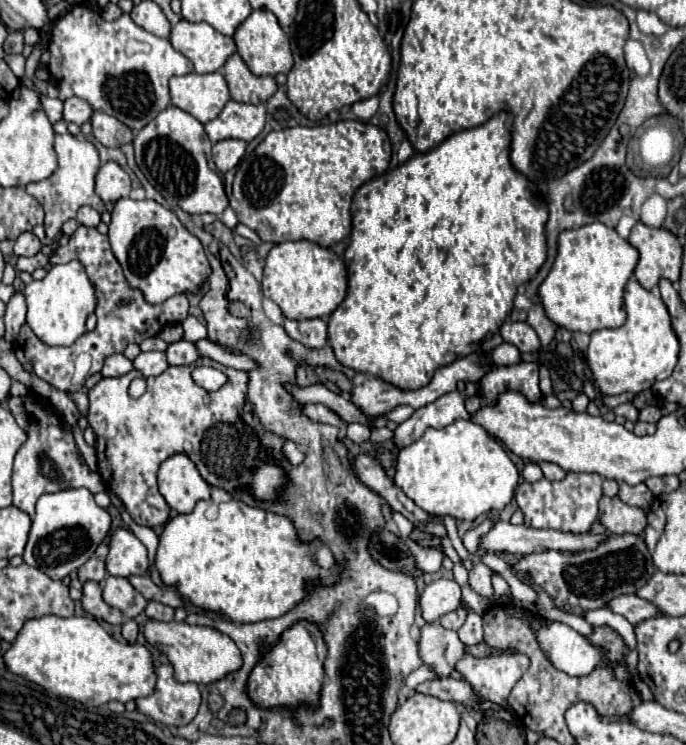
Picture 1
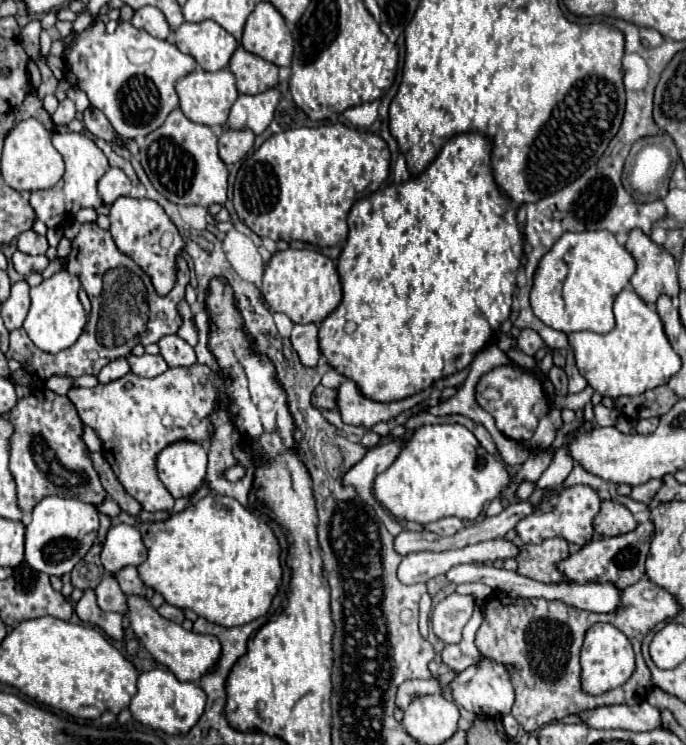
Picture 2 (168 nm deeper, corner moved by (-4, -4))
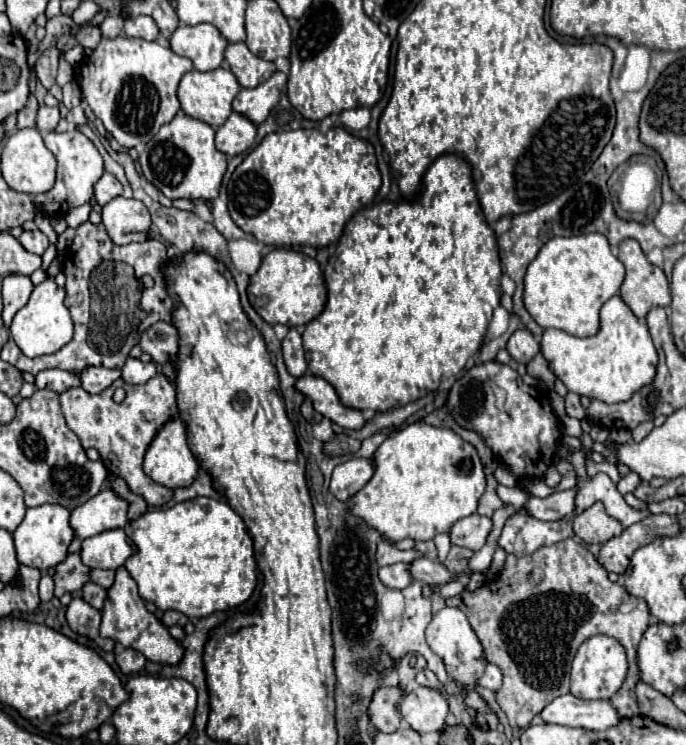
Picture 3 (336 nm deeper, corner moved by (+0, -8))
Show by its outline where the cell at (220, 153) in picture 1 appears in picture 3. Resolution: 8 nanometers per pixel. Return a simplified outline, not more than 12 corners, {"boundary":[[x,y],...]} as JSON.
{"boundary":[[232,113],[216,129],[216,149],[236,157],[250,149],[256,125]]}

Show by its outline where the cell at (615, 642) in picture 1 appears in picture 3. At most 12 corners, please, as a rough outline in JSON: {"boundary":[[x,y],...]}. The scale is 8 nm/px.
{"boundary":[[576,539],[508,555],[446,601],[526,729],[568,693],[576,649],[612,631],[630,659],[614,707],[638,715],[644,599]]}

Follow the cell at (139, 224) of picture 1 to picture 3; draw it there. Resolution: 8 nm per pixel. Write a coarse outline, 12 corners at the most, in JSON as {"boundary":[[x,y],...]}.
{"boundary":[[114,197],[102,223],[116,245],[130,233],[148,233],[152,219],[142,201]]}

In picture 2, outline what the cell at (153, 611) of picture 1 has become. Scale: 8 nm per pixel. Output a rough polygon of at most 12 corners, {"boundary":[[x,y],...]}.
{"boundary":[[168,605],[158,609],[162,617],[178,623],[184,621],[182,609]]}

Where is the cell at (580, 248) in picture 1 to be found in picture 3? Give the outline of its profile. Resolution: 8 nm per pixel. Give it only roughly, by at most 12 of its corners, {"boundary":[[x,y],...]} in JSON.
{"boundary":[[600,233],[552,237],[528,265],[542,327],[600,329],[626,269]]}

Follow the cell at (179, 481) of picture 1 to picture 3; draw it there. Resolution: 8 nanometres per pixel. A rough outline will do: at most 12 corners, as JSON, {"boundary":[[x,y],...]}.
{"boundary":[[170,419],[148,447],[144,473],[168,489],[190,487],[198,459],[186,427]]}

